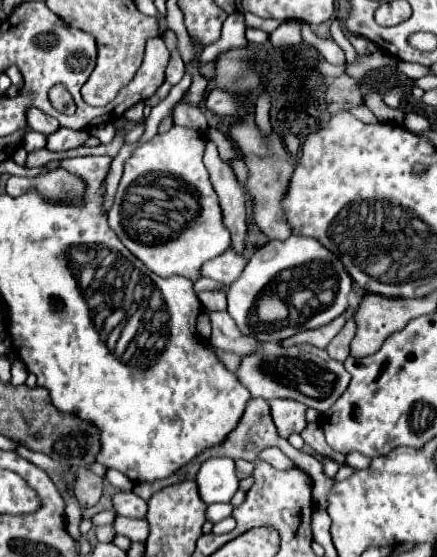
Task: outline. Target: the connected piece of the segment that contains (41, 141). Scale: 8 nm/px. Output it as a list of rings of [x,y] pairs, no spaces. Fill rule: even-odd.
[[[30,131],[30,133],[24,137],[24,143],[22,143],[22,147],[24,147],[28,153],[38,151],[38,149],[42,149],[44,145],[46,145],[46,135],[40,135],[40,133],[36,133],[36,131]]]

